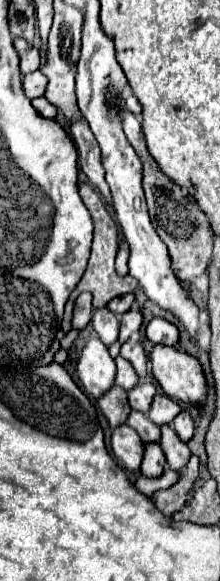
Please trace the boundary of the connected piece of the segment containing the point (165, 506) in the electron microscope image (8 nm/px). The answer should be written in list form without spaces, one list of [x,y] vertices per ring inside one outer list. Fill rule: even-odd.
[[[190,462],[186,464],[186,468],[180,472],[180,478],[174,486],[166,488],[166,490],[158,490],[154,492],[152,500],[156,504],[156,508],[164,514],[164,516],[170,516],[172,512],[178,512],[186,500],[188,500],[188,492],[190,492],[190,484],[194,484],[196,478],[192,480],[192,474],[190,474]]]

